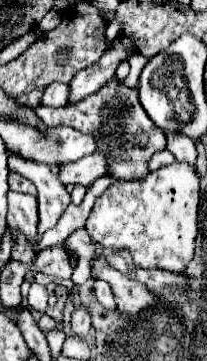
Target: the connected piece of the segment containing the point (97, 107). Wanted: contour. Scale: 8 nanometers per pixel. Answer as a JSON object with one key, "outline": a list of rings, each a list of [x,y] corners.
{"outline":[[[118,78],[108,80],[96,94],[86,96],[82,102],[62,108],[38,106],[34,112],[46,126],[72,126],[84,134],[92,134],[98,152],[106,156],[108,174],[116,180],[144,180],[150,172],[150,158],[166,148],[166,134],[144,112],[138,100],[138,88],[128,88]]]}

